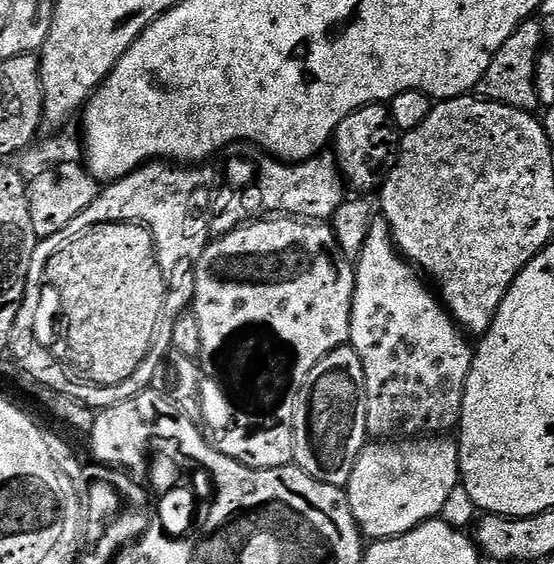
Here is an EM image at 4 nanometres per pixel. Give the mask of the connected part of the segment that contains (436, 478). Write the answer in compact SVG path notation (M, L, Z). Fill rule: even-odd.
M400 438L395 442L369 442L360 452L358 462L354 462L354 474L346 485L350 510L361 533L373 541L388 540L414 530L419 524L435 520L440 515L450 490L461 483L460 445L452 438Z

